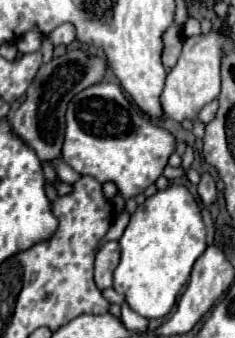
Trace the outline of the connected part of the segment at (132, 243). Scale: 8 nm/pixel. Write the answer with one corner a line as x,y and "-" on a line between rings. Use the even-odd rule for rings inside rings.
180,184
158,190
136,208
118,242
122,258
114,270
114,290
124,294
136,314
148,320
162,318
176,304
180,290
188,284
196,258
206,250
206,228
200,206

